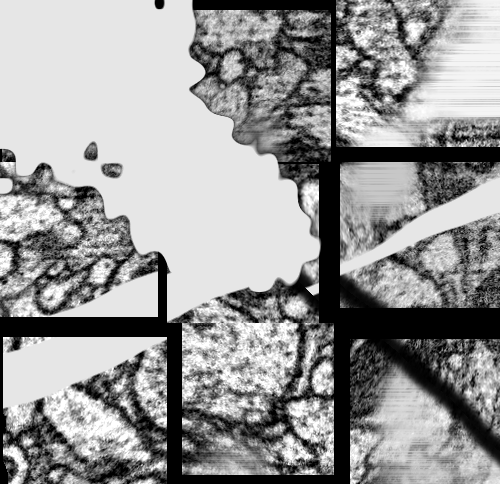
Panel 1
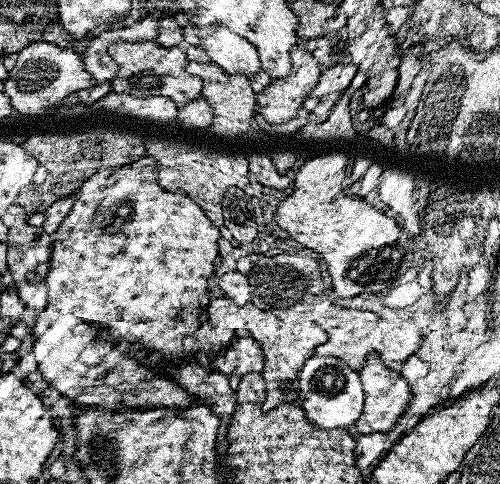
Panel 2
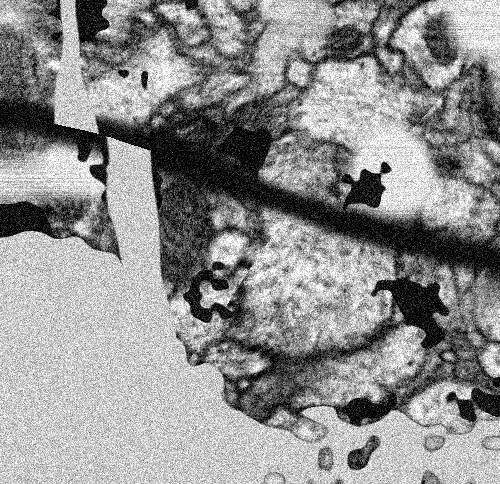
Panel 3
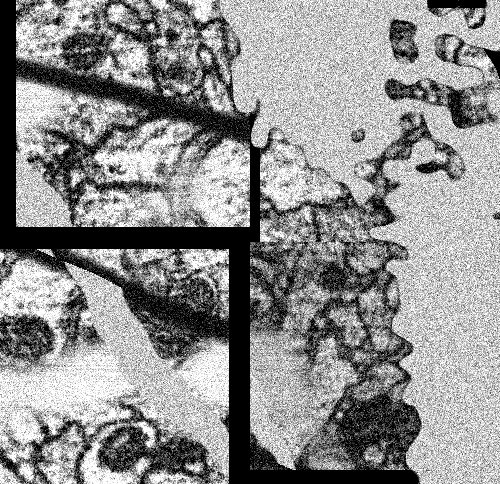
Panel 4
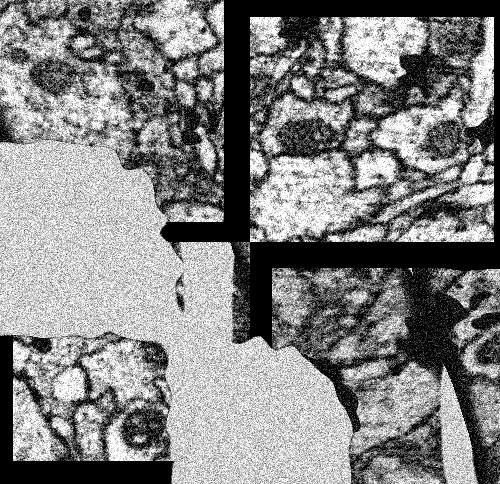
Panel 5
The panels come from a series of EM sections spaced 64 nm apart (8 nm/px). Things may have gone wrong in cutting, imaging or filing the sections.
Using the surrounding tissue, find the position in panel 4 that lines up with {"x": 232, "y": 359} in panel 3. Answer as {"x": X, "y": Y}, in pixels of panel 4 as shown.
{"x": 40, "y": 140}

